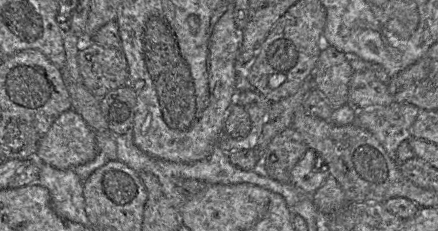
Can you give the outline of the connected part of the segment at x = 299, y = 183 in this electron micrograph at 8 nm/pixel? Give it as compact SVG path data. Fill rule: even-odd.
M307 148L290 174L290 184L307 195L312 195L328 178L329 173L317 153Z

